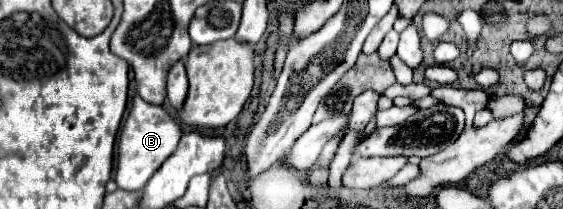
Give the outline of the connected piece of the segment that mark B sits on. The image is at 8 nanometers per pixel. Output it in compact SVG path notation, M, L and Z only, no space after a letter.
M138 94L132 100L132 110L122 126L120 140L118 140L118 166L116 166L116 184L120 190L126 192L138 192L146 186L146 182L152 178L152 174L162 166L162 162L174 154L178 148L182 130L178 122L156 104L148 104Z

